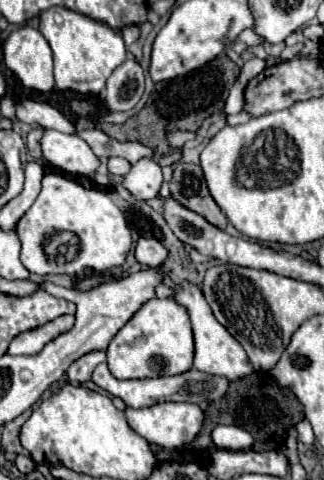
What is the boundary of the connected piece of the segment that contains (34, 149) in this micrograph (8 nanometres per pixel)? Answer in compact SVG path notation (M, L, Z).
M35 128L33 132L27 134L27 150L35 160L41 160L41 138L43 138L43 128Z

